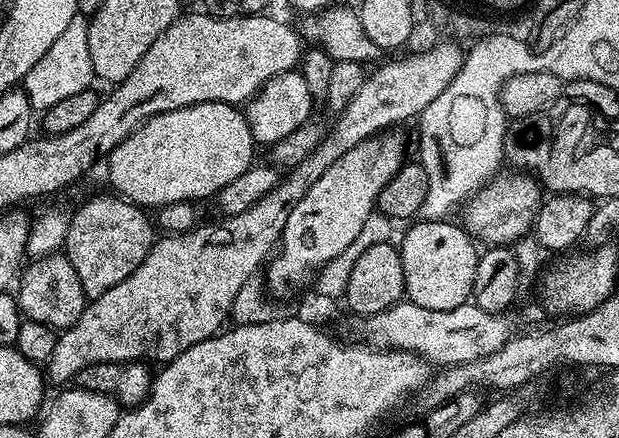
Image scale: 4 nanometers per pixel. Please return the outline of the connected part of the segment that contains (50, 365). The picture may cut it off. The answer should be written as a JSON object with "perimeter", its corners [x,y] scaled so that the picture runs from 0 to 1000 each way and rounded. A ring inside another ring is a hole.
{"perimeter":[[[719,89],[706,98],[709,103],[683,121],[630,139],[625,148],[612,146],[612,158],[593,174],[582,208],[569,217],[569,235],[541,265],[546,269],[540,288],[530,295],[511,345],[467,388],[447,427],[401,473],[401,482],[365,495],[360,514],[321,511],[304,532],[257,539],[233,600],[226,600],[207,637],[187,646],[181,664],[150,680],[124,737],[92,763],[81,822],[71,833],[73,868],[92,884],[107,884],[136,838],[155,829],[195,833],[231,820],[267,829],[304,801],[304,792],[347,767],[367,740],[376,685],[389,655],[444,575],[456,546],[459,509],[465,509],[465,491],[472,491],[472,473],[491,454],[504,418],[583,322],[643,290],[637,285],[661,267],[674,269],[685,244],[737,180],[750,137],[748,105]]]}

